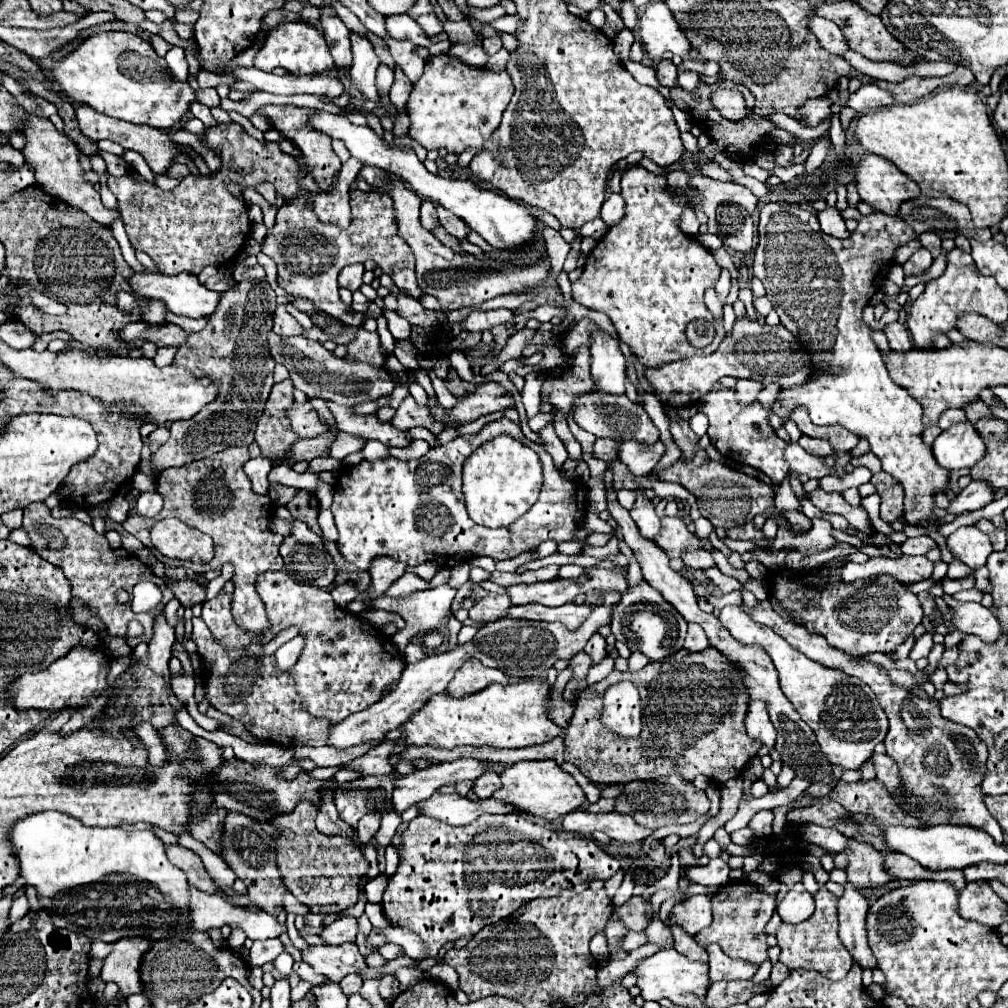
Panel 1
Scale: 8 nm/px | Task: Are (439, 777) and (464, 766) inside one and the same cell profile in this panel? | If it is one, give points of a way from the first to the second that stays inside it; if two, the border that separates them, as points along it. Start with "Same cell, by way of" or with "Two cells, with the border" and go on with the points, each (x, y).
Same cell, by way of (446, 770)

